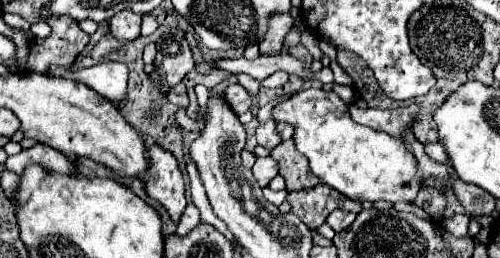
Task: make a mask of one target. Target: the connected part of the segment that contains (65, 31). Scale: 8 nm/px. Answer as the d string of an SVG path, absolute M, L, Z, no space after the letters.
M47 18L47 24L51 26L47 44L29 44L27 70L31 72L45 74L51 66L71 68L91 40L73 18Z

